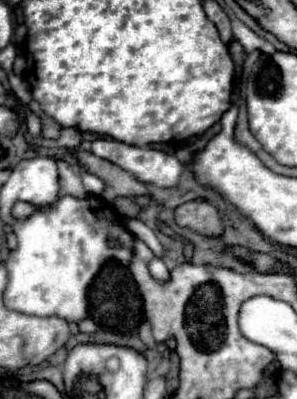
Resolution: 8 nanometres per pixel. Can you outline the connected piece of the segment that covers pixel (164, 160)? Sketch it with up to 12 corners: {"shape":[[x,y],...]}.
{"shape":[[114,139],[92,153],[158,187],[176,185],[174,155]]}

